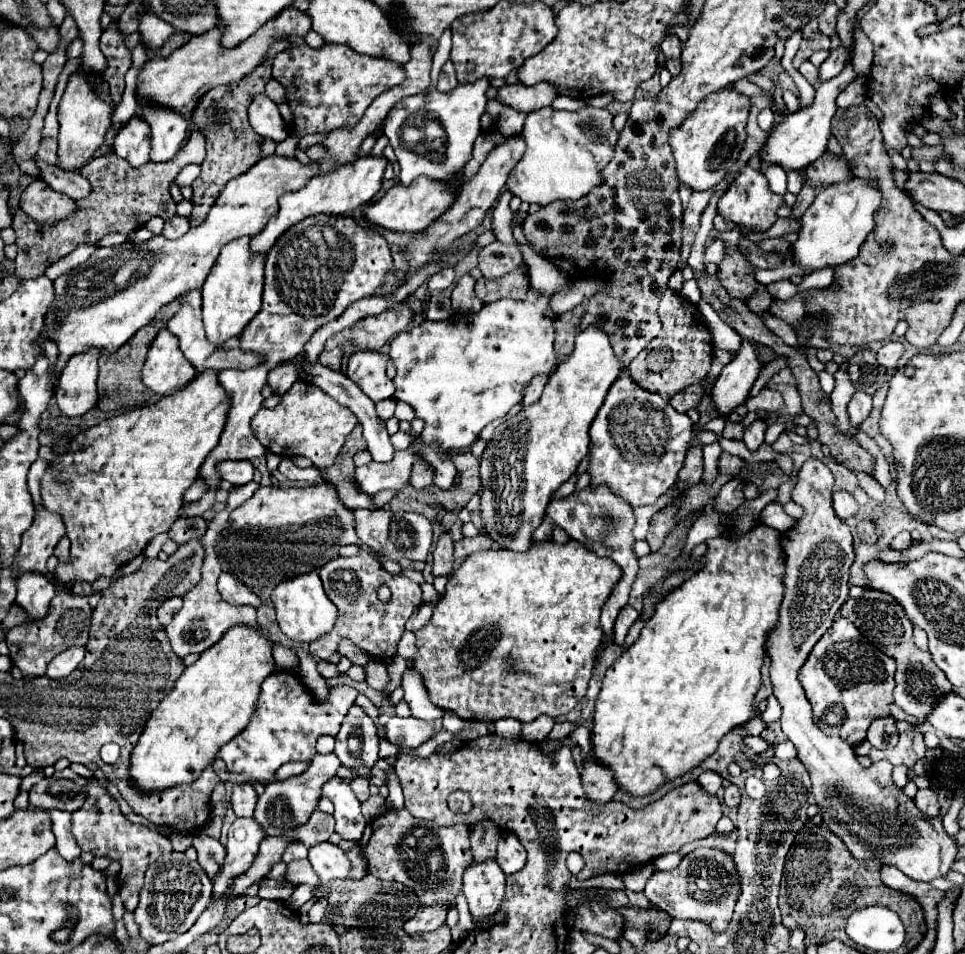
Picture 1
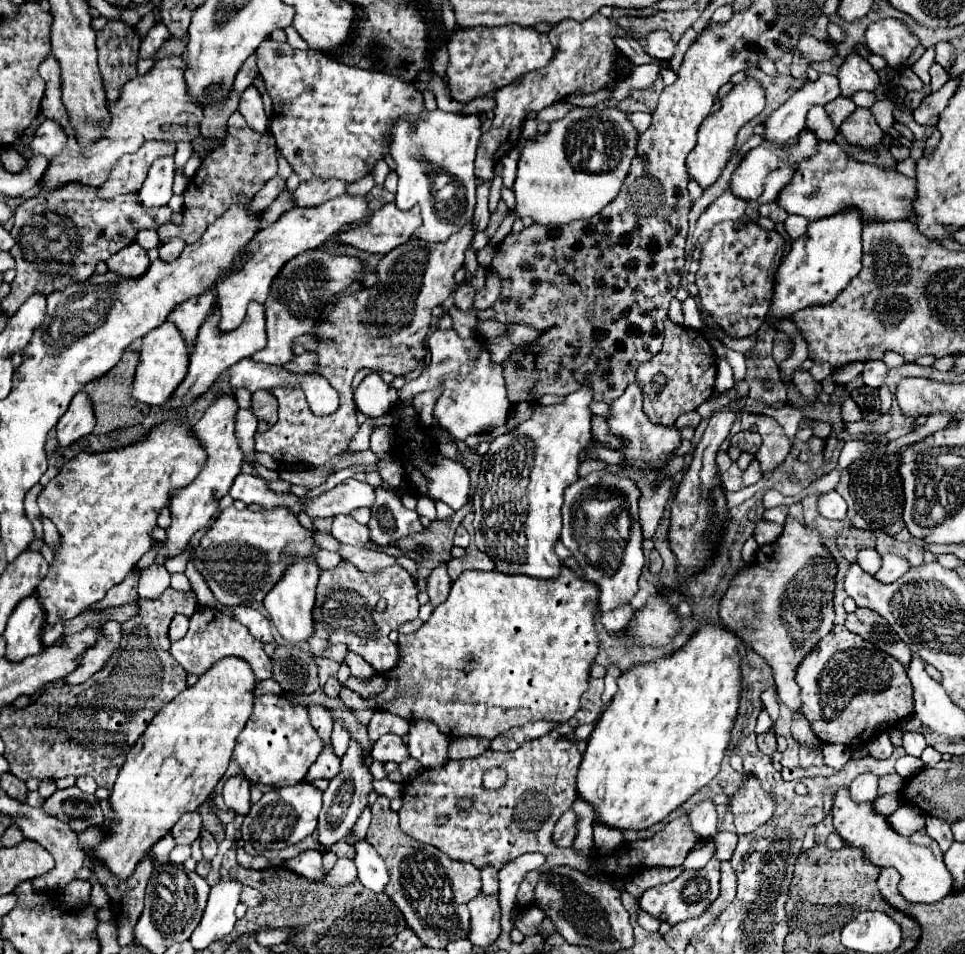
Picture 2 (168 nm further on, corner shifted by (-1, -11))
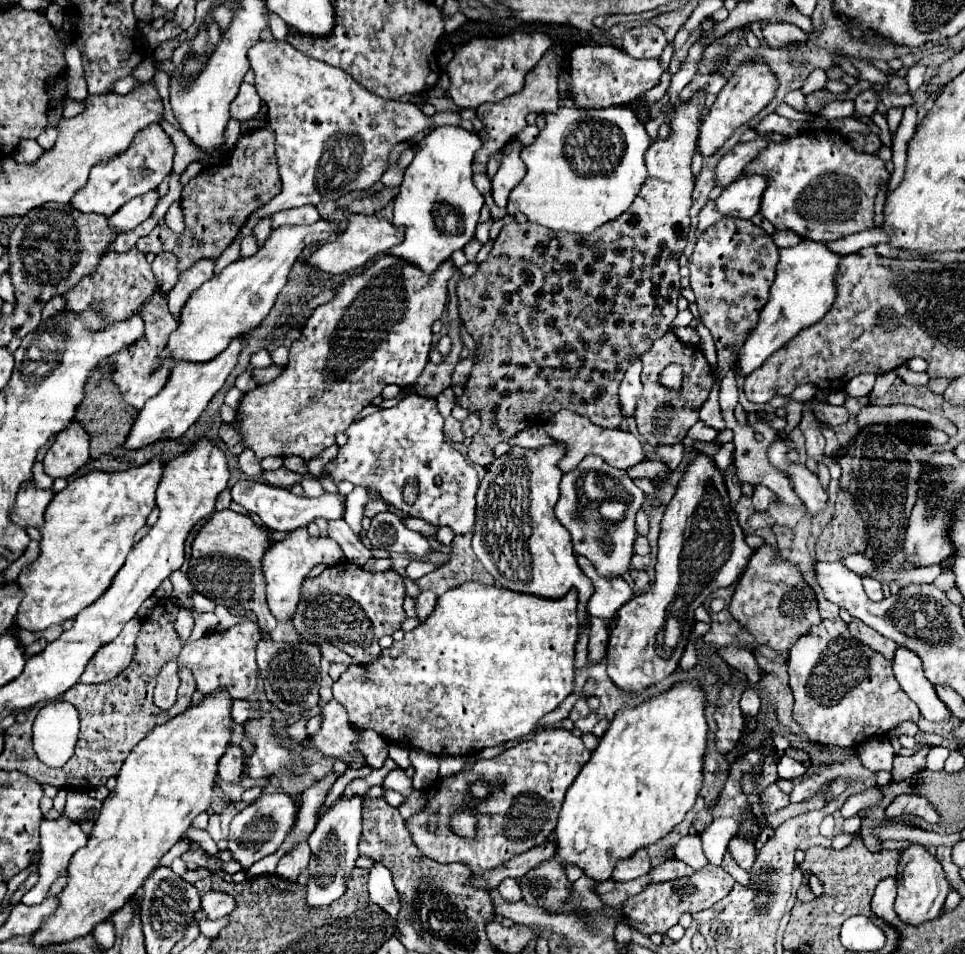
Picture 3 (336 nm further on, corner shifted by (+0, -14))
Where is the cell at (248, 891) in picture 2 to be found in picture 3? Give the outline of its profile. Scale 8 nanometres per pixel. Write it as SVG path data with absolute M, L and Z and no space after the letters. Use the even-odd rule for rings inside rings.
M209 890L201 896L201 908L209 914L211 920L217 920L221 916L227 916L235 908L235 900L223 892Z

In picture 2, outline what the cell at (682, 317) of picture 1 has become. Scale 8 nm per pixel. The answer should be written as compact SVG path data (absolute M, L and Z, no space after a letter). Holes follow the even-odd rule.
M664 321L664 345L658 355L642 363L636 371L636 383L644 393L644 413L652 423L674 425L680 413L696 409L714 391L716 381L716 355L706 335L698 329Z

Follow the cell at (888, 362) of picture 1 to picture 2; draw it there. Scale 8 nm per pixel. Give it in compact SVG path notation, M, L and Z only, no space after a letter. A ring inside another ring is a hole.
M866 361L864 363L864 371L862 371L864 385L880 387L880 385L884 385L886 375L888 375L888 367L884 365L884 361Z

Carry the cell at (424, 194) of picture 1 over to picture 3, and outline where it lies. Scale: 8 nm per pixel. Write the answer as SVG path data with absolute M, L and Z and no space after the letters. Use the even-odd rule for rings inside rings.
M351 214L347 220L345 232L341 232L333 242L325 242L321 248L317 248L311 256L305 258L305 262L321 272L327 274L349 274L355 268L363 266L367 260L385 254L389 248L403 242L403 226L395 228L391 222L379 218L379 216L363 216L363 214Z

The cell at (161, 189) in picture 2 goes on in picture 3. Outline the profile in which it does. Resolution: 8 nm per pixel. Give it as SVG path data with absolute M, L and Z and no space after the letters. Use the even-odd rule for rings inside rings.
M149 192L149 194L137 196L135 200L129 200L119 212L115 212L109 218L109 228L117 234L131 232L137 224L141 224L143 220L147 220L151 216L157 200L159 200L157 192Z

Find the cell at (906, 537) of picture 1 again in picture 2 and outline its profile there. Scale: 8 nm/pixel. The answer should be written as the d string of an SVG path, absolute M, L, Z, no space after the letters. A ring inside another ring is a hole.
M888 553L882 557L882 567L874 577L878 577L882 583L894 583L896 579L900 579L908 571L910 571L910 561L906 557L896 555L896 553Z

